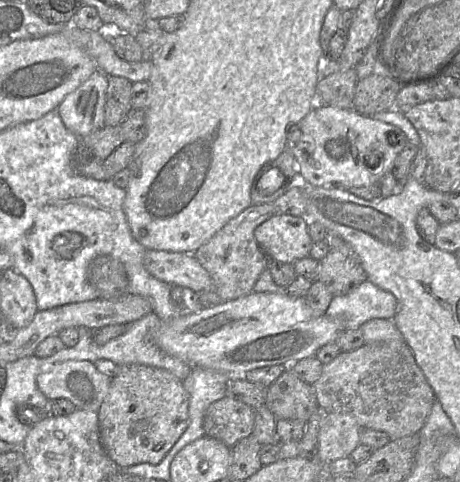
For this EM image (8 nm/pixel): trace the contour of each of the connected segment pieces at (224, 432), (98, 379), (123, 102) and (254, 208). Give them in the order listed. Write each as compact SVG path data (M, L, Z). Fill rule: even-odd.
M230 395L213 402L203 420L205 435L228 447L252 435L254 424L255 409Z
M68 360L56 363L48 370L40 373L37 376L36 383L39 390L50 401L67 399L71 401L77 409L98 412L108 394L111 378L99 372L93 362Z
M108 76L105 106L106 126L119 126L132 109L132 86L133 83L124 77Z
M273 203L252 205L231 219L192 254L211 277L208 289L197 293L204 307L236 300L253 292L255 283L269 263L269 259L254 237L254 231L257 226L275 214L277 210Z

